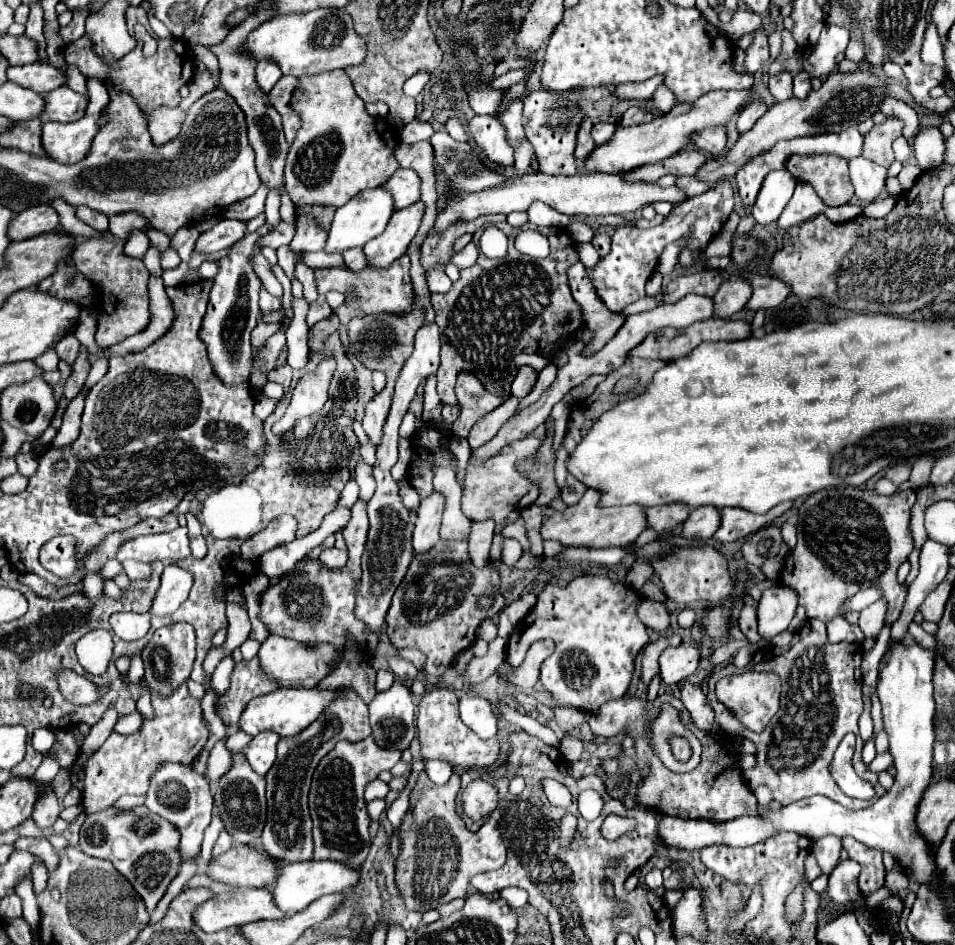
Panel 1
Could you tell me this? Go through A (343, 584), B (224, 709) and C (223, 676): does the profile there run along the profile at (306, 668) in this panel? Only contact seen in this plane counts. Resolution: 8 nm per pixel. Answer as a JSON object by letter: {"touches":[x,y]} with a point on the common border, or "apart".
{"A":{"touches":[305,642]},"B":{"touches":[266,673]},"C":"apart"}

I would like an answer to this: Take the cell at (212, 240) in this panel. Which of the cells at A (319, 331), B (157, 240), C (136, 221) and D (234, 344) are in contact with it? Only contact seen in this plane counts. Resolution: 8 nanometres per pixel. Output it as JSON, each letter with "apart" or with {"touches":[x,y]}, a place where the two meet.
{"A":"apart","B":"apart","C":"apart","D":{"touches":[239,240]}}

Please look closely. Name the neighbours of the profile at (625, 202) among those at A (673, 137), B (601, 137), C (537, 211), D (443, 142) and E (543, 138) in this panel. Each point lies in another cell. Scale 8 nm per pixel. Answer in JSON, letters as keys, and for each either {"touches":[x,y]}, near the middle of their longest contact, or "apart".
{"A":{"touches":[602,172]},"B":"apart","C":{"touches":[550,208]},"D":{"touches":[479,190]},"E":{"touches":[559,174]}}

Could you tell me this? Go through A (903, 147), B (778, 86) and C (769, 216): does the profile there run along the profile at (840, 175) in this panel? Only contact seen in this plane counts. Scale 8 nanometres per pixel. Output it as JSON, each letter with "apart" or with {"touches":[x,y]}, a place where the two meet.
{"A":"apart","B":"apart","C":{"touches":[789,172]}}

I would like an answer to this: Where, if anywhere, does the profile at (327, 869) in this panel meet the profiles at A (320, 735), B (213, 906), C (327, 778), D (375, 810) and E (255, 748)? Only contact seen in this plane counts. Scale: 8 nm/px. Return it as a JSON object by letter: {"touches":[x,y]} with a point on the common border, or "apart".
{"A":{"touches":[297,861]},"B":{"touches":[277,904]},"C":{"touches":[337,860]},"D":"apart","E":"apart"}

